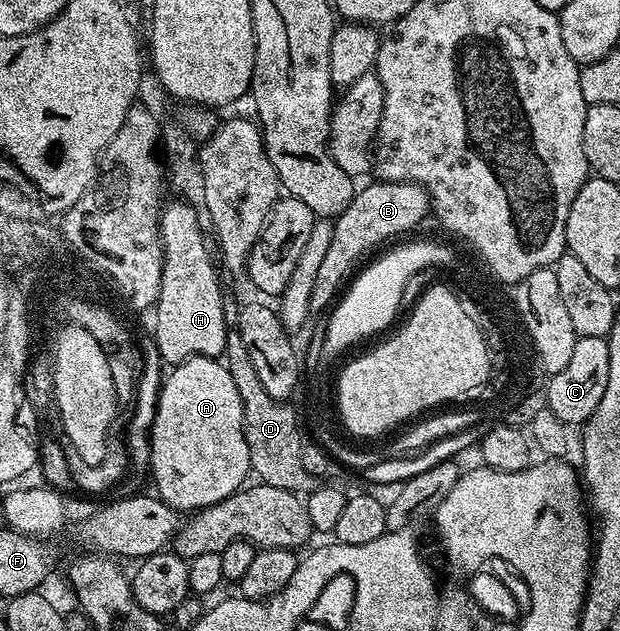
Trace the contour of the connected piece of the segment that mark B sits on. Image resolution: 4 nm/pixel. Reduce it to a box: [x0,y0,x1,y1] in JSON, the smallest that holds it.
[311,180,431,310]

